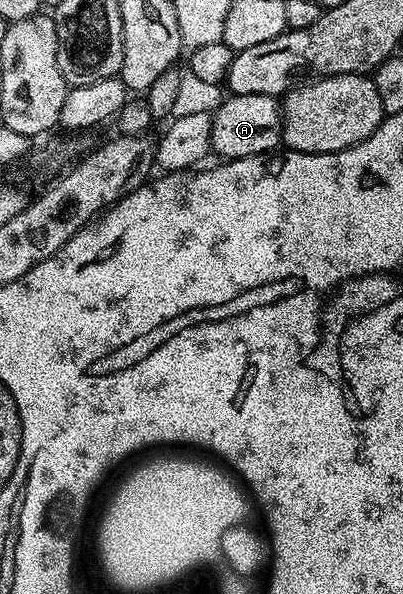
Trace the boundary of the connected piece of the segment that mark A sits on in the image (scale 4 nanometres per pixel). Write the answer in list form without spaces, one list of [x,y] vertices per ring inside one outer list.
[[[230,94],[227,95],[227,100],[219,106],[218,109],[213,109],[210,117],[210,147],[215,153],[219,152],[219,157],[225,158],[226,160],[239,160],[245,156],[261,156],[263,154],[270,154],[275,151],[282,144],[282,110],[279,101],[272,96],[265,96],[264,94],[240,94],[239,96]]]

